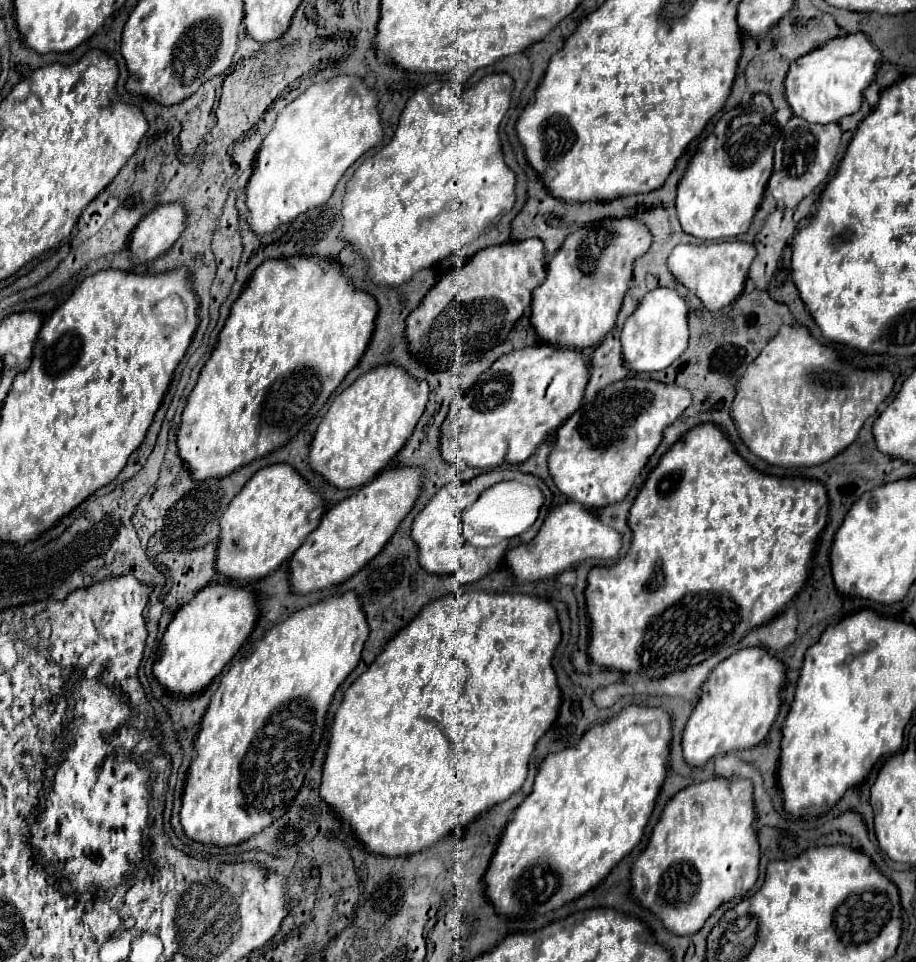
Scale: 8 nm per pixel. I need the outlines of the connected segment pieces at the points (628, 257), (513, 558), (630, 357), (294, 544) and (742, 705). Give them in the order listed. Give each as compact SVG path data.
M632 217L594 223L566 237L564 245L556 251L556 255L548 265L546 281L534 291L532 297L530 323L538 339L558 349L588 349L598 345L598 341L602 341L602 337L606 337L606 333L610 333L610 329L614 327L618 309L622 307L624 293L628 291L632 279L632 265L636 257L646 253L648 247L650 247L650 233L646 233L646 229L642 229L642 223L634 221Z
M570 501L556 507L544 519L538 535L530 543L510 549L506 553L506 565L512 569L512 575L520 581L540 581L564 573L586 559L612 559L618 555L620 547L622 547L620 533L604 525L596 515L592 515L582 505Z
M654 289L628 317L620 333L622 357L628 369L638 373L662 371L672 365L688 347L688 307L674 289Z
M288 463L260 469L244 489L230 501L220 517L220 543L216 553L216 571L226 579L258 581L276 571L302 545L308 533L318 527L326 503L302 475Z
M748 647L718 663L702 685L700 699L684 727L682 751L690 767L704 767L716 755L758 745L780 709L784 665L762 647Z

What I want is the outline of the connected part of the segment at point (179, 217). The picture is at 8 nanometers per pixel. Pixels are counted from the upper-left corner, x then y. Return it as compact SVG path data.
M180 203L158 205L132 231L128 241L130 261L144 263L164 255L184 231L186 213Z

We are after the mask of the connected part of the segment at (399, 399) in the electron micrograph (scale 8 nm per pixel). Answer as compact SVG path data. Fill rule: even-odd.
M380 365L358 377L344 389L320 421L312 447L310 469L336 489L354 489L370 483L410 439L424 413L428 393L420 393L420 381L398 365Z

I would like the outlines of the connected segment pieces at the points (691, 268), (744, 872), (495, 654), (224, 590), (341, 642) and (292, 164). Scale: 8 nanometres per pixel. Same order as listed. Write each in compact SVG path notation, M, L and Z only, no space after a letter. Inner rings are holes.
M724 241L710 245L676 245L666 261L668 271L674 275L678 283L688 287L708 311L718 311L730 305L744 289L744 281L752 259L756 257L756 249L750 243L742 241Z
M716 777L678 791L666 803L646 849L632 865L632 899L652 911L674 935L700 931L716 907L742 897L756 883L760 851L754 819L748 779Z
M450 593L436 601L430 601L414 617L414 621L400 629L400 633L384 647L384 651L372 661L368 671L364 671L350 685L350 689L344 693L344 699L334 715L334 723L330 729L330 743L322 767L320 797L336 811L340 819L346 819L350 823L354 835L364 843L368 853L382 857L406 857L428 849L430 845L438 843L450 829L472 823L488 807L506 801L522 787L528 775L528 761L538 739L558 717L560 689L556 683L556 673L552 669L552 657L560 643L560 637L562 631L556 617L556 609L544 599L524 593Z
M230 583L208 585L200 589L192 601L182 605L162 637L162 657L154 663L152 673L160 685L172 693L200 693L224 669L248 639L258 617L256 597Z
M348 591L296 611L256 641L248 657L242 657L228 669L212 695L202 717L202 729L194 741L196 759L188 769L180 811L180 823L190 839L222 847L238 845L286 813L312 765L330 699L358 665L366 637L366 617L358 597Z
M339 75L328 83L316 83L308 87L300 97L296 97L290 105L286 105L272 127L272 131L262 141L258 151L252 177L246 185L246 207L248 207L248 227L258 233L272 233L280 225L292 223L300 213L310 207L324 205L334 193L336 183L344 175L344 171L368 149L372 149L382 139L380 115L376 109L378 97L376 91L368 87L357 76Z

